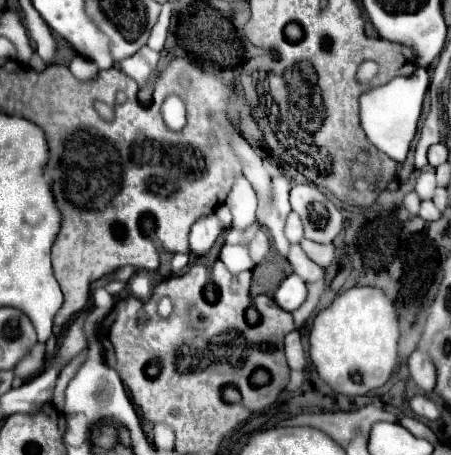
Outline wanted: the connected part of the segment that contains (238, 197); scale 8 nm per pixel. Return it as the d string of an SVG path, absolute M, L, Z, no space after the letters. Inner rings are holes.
M239 176L226 199L226 204L235 218L233 218L233 226L251 226L255 222L253 218L253 210L255 210L255 202L252 201L252 193L254 192L251 184L244 176Z

